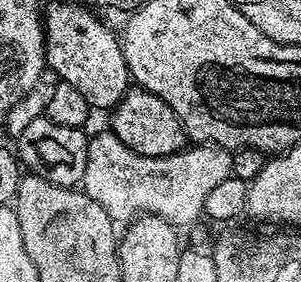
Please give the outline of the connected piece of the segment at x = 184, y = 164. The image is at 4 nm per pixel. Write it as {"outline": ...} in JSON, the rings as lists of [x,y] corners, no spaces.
{"outline":[[[110,131],[104,133],[91,133],[87,139],[87,158],[85,159],[85,175],[81,182],[81,188],[110,215],[116,223],[127,223],[140,215],[160,217],[176,227],[191,225],[195,220],[203,217],[205,198],[231,175],[232,154],[222,145],[210,143],[195,143],[190,147],[184,147],[173,155],[164,157],[146,157],[137,155],[117,135]]]}

